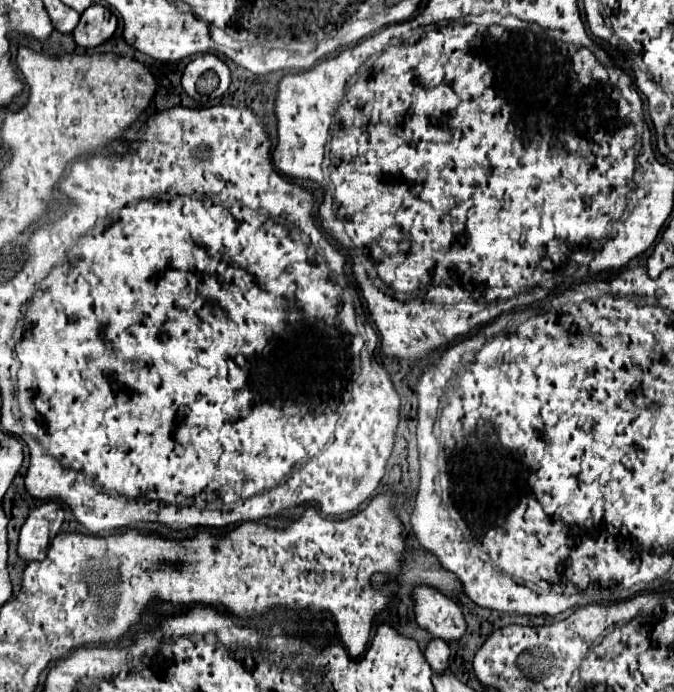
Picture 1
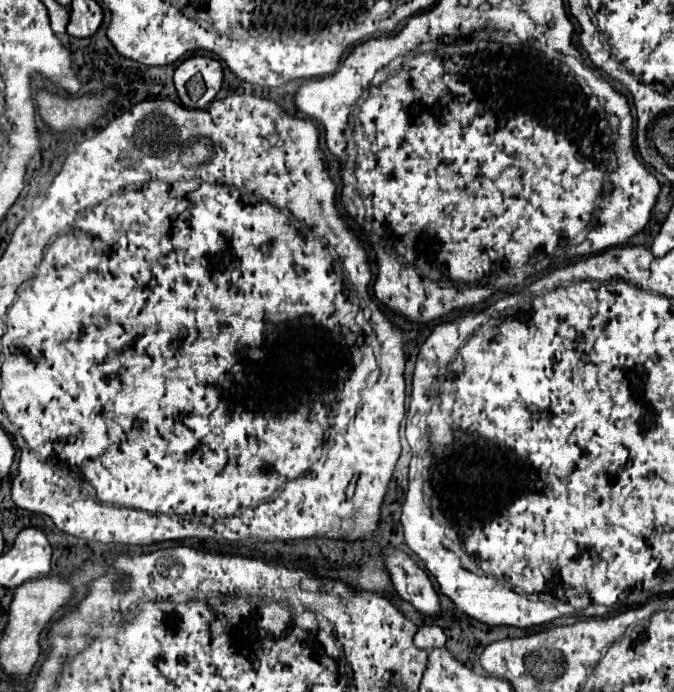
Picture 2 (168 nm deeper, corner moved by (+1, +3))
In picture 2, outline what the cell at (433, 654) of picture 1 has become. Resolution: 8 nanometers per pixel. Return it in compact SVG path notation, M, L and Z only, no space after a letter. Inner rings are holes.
M422 624L414 636L414 644L418 648L424 650L432 650L432 648L442 648L446 644L446 636L442 632L440 626L436 624Z

